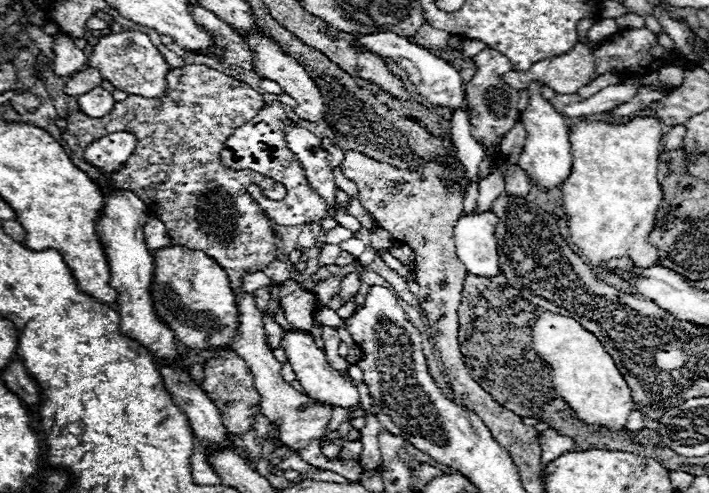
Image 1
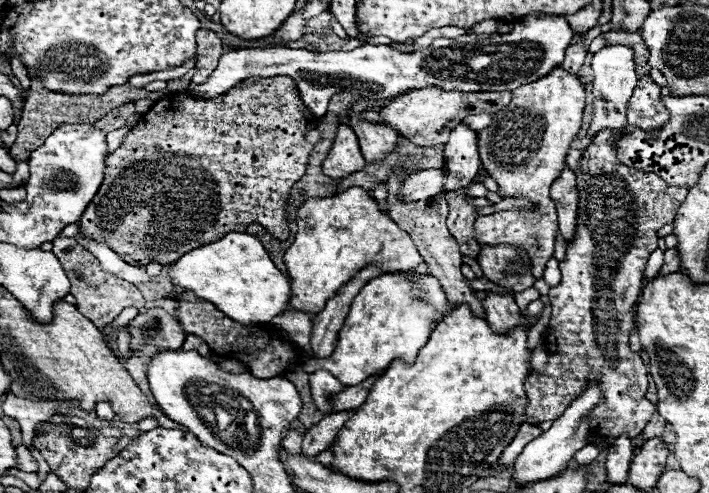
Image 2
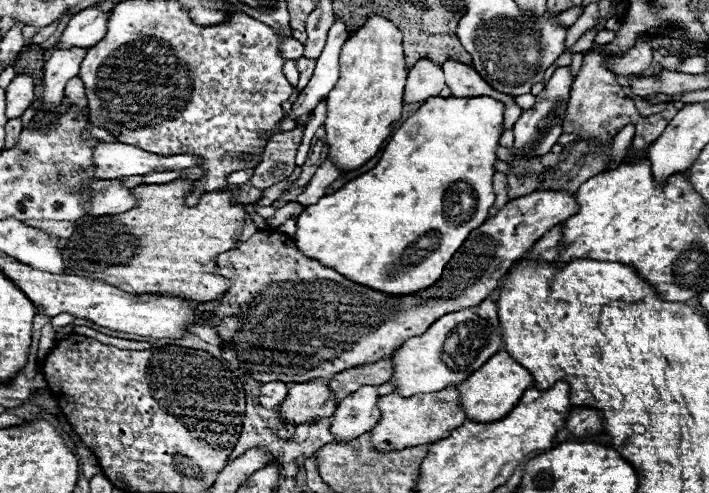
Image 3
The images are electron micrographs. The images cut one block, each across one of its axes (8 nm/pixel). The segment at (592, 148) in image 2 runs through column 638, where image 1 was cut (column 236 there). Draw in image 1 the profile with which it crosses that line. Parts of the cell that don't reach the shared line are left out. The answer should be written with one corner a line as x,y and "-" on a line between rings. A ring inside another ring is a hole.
192,64
170,70
170,76
166,76
166,92
162,96
156,96
154,100
146,100
144,96
128,96
122,102
114,104
114,112
110,116
104,116
102,120
94,120
82,112
72,112
66,120
68,126
62,130
62,140
68,144
72,152
72,162
84,170
90,178
94,178
96,184
104,182
96,168
84,162
82,154
92,140
98,140
112,132
130,132
136,136
138,144
134,153
112,176
114,184
118,188
134,192
148,208
154,212
166,226
168,238
176,246
186,246
190,250
202,250
208,256
212,256
230,276
230,284
236,296
240,296
240,278
246,272
266,270
270,262
276,260
276,244
274,244
274,230
272,224
266,220
264,212
258,208
258,204
252,200
252,196
246,192
250,184
256,184
262,188
264,194
286,194
284,186
254,172
254,170
232,170
222,166
220,162
220,150
224,148
226,140
234,134
236,128
246,124
258,110
262,108
262,94
250,88
248,84
230,78
224,72
212,70
208,66
-
220,348
220,350
212,352
212,356
208,358
206,368
204,368
202,388
212,398
212,402
218,406
218,410
222,414
222,422
230,434
242,436
244,432
248,432
252,428
254,408
260,404
260,394
254,388
254,376
252,376
250,368
246,366
246,362
240,356
236,356
228,348

